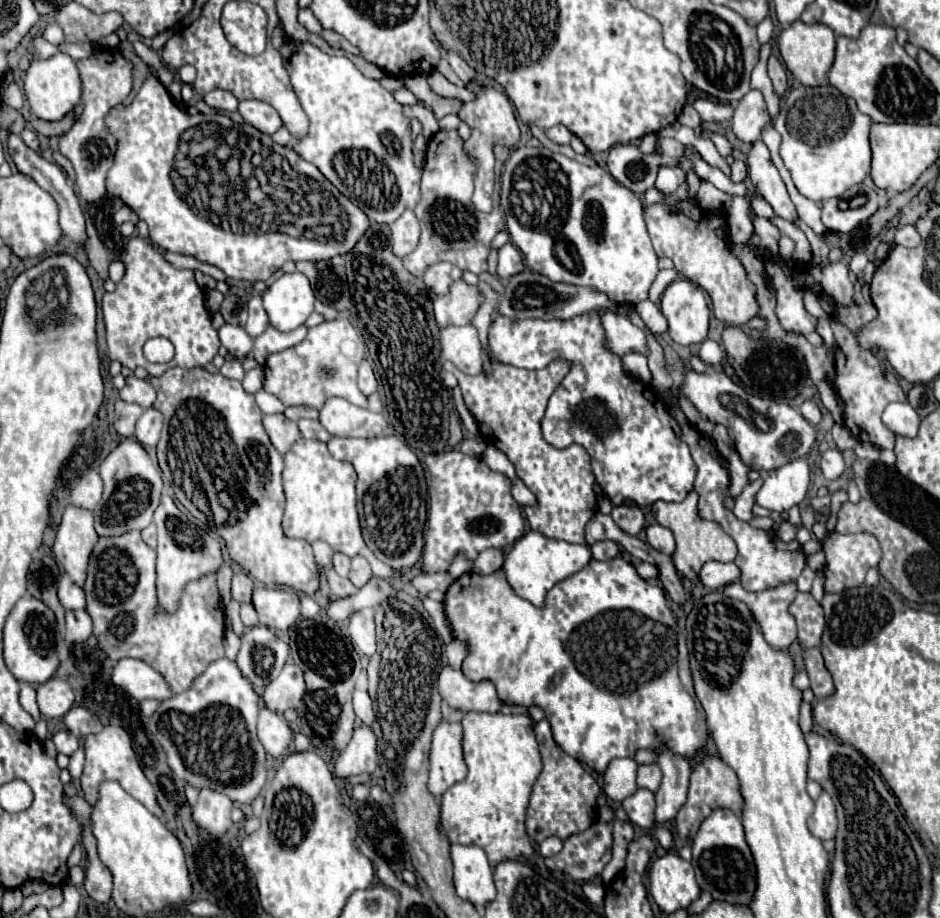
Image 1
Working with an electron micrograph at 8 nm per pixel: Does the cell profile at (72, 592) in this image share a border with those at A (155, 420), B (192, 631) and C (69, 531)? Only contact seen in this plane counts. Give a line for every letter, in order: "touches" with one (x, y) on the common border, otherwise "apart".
A: apart
B: touches (85, 597)
C: touches (72, 579)

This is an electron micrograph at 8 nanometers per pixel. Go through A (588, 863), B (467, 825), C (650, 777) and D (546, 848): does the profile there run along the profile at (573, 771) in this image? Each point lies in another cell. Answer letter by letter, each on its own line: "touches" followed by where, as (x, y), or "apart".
A: touches (580, 832)
B: touches (534, 783)
C: apart
D: touches (552, 835)

